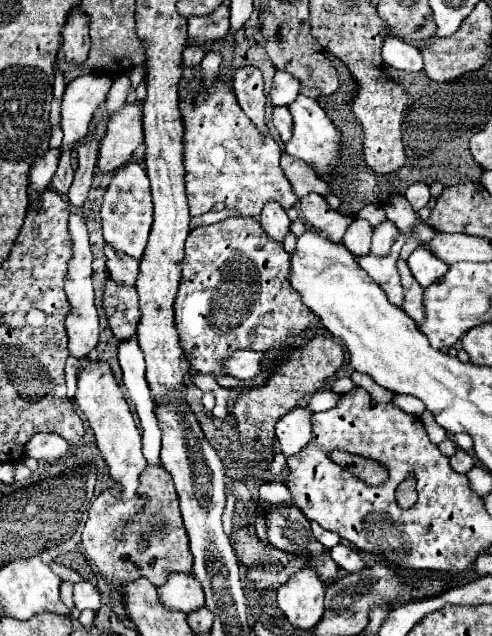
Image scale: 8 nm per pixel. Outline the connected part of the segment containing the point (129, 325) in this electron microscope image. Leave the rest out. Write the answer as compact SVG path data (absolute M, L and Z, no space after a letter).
M112 278L106 280L102 306L108 318L108 324L118 340L126 340L136 334L136 326L140 320L138 308L138 292L134 286L118 284Z

